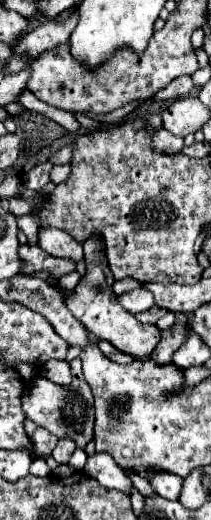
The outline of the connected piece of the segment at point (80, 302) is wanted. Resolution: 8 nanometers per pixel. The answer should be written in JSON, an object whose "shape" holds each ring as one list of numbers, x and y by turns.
{"shape":[[88,241,83,243,84,256,87,254,95,254,99,259,103,261,97,261,87,267,87,273,85,277,79,281,79,285,75,287,75,291,67,291,59,285,57,279,49,279,51,285,55,285,61,293,63,293,63,299,67,303,67,309,87,327,87,331,91,331,93,335,97,335,99,339,103,341,109,341,111,345,115,345,119,351,123,353,129,353,137,359,143,359,143,357,149,357,151,351,155,349,155,345,159,343,161,339,161,331,157,325,145,325,145,323,139,323,131,313,127,313,117,301,115,301,115,293,111,293,111,285,113,285,113,273,105,261,105,243,104,241]]}

